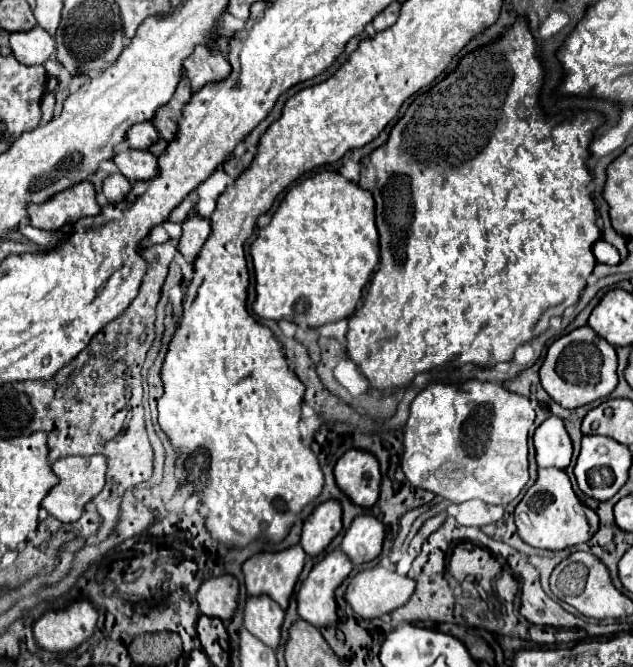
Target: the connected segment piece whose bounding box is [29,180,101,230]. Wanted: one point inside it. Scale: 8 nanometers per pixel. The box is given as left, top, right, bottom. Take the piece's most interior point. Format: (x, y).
(71, 205)

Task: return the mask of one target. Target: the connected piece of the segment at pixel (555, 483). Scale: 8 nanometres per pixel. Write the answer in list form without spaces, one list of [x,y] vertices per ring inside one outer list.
[[[541,468],[535,484],[525,492],[515,508],[515,526],[521,540],[533,548],[563,550],[587,542],[599,528],[597,514],[573,492],[569,476],[559,468]]]

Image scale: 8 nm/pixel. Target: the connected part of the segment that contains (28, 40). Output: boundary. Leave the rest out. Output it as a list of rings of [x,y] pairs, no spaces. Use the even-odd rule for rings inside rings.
[[[35,26],[29,32],[13,32],[11,50],[15,58],[23,64],[43,64],[55,52],[55,38],[47,34],[41,26]]]

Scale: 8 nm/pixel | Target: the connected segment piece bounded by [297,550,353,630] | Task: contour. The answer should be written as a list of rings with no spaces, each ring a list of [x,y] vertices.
[[[335,550],[335,552],[327,554],[321,562],[317,562],[315,568],[309,572],[309,578],[301,584],[301,590],[297,592],[297,604],[299,604],[297,612],[299,612],[299,616],[319,630],[337,624],[339,616],[337,616],[335,590],[351,574],[351,570],[353,570],[353,564],[349,562],[347,554],[341,554],[341,550]]]

